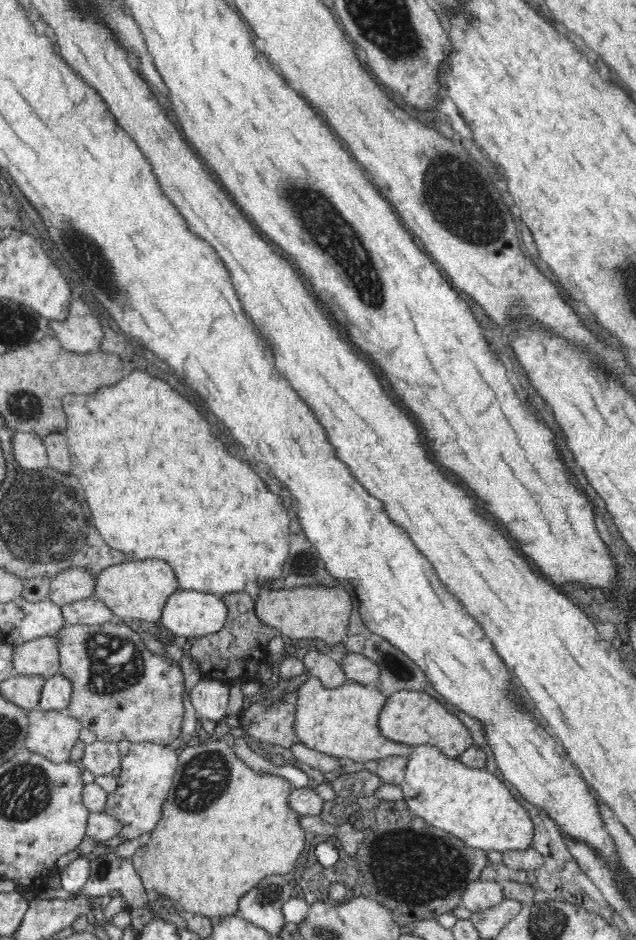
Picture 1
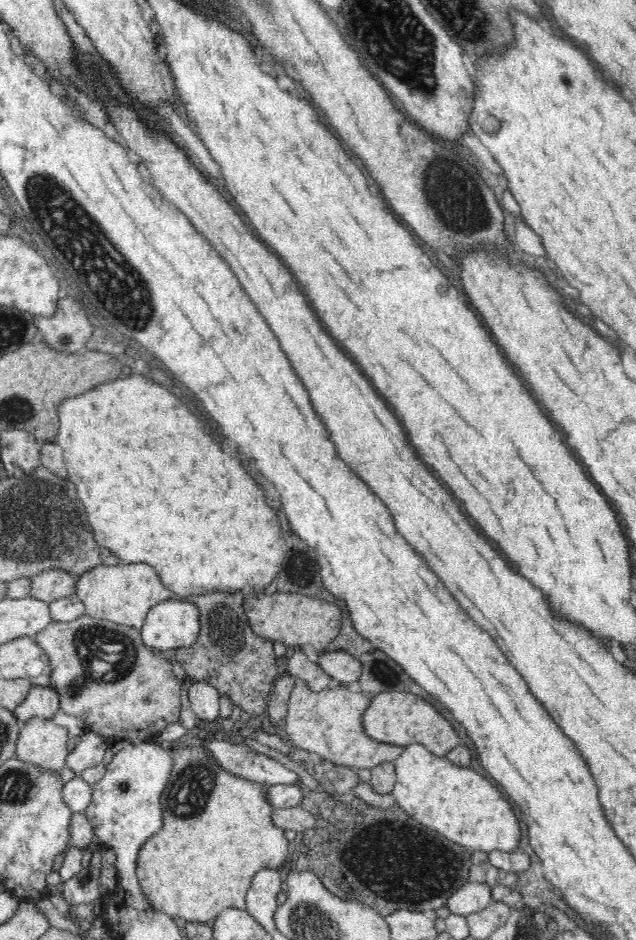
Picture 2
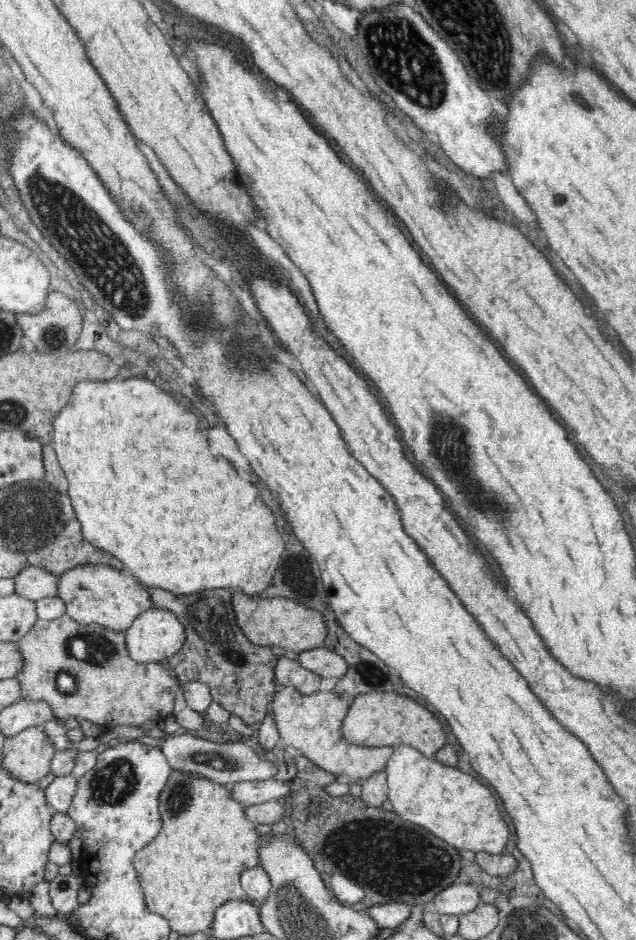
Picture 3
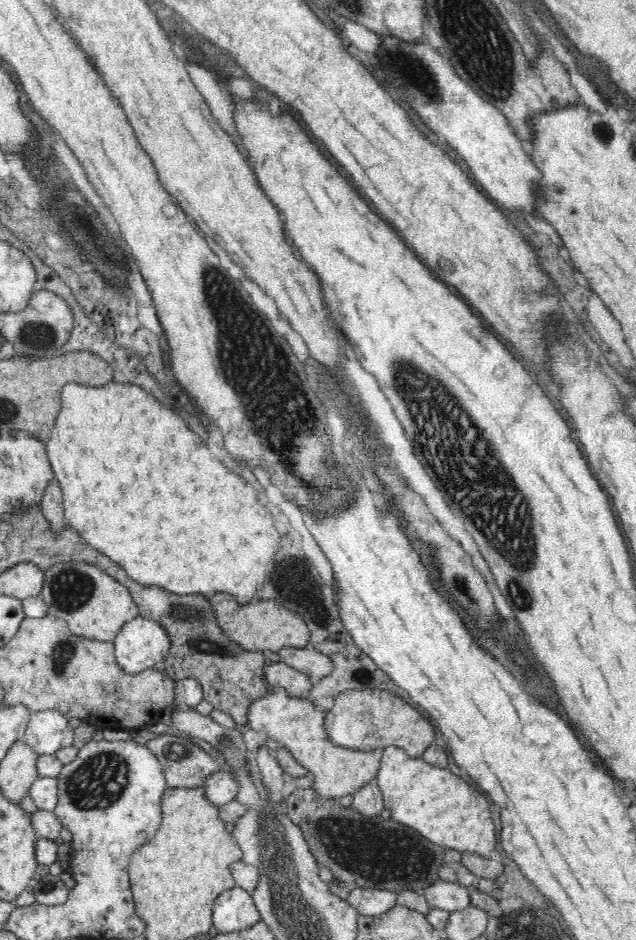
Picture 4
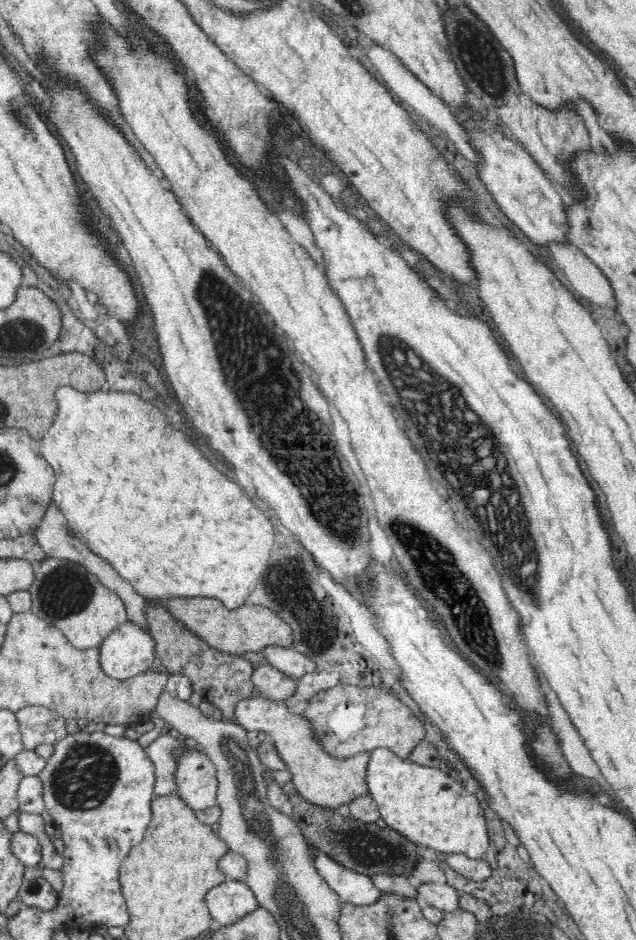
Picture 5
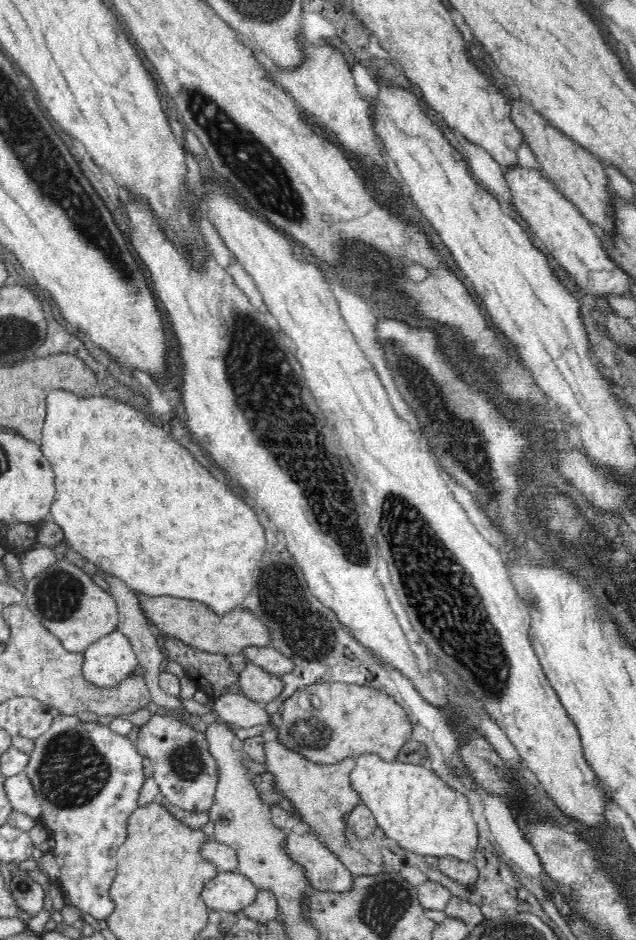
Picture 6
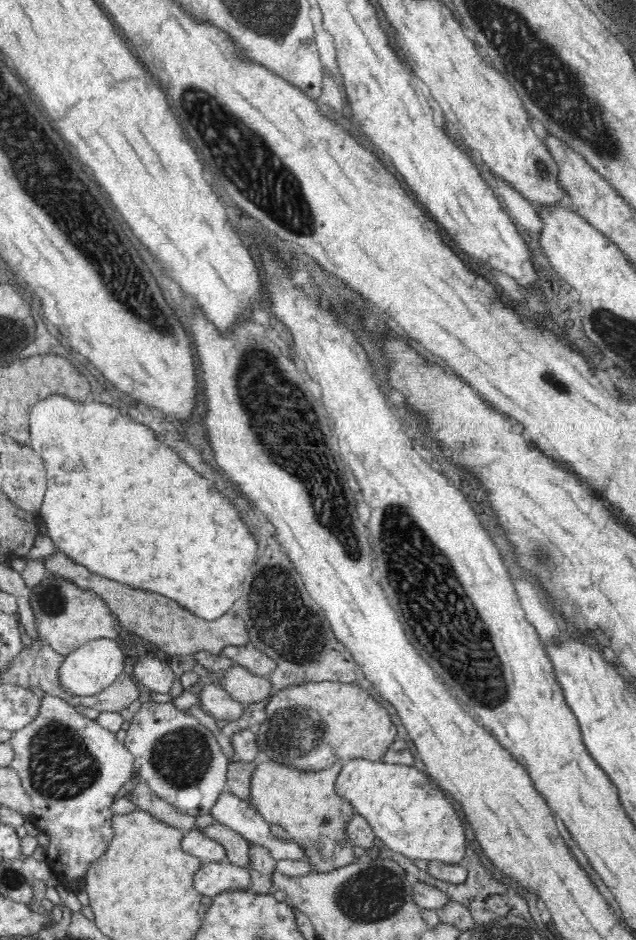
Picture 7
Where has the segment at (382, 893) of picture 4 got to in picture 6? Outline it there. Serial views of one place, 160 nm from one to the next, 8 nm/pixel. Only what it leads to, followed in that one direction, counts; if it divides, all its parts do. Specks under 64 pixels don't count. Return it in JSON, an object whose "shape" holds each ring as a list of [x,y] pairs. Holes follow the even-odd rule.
{"shape":[[[290,831],[284,853],[305,869],[310,886],[317,890],[346,892],[352,888],[354,876],[318,837]]]}

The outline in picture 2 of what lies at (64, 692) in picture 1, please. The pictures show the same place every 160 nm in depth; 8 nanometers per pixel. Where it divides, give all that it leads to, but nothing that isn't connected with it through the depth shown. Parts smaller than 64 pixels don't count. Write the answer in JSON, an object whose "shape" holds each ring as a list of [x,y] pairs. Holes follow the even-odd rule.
{"shape":[[[33,685],[28,696],[24,698],[24,702],[20,702],[13,712],[16,715],[16,721],[21,726],[34,717],[52,719],[60,708],[60,697],[58,697],[56,689],[50,685]]]}

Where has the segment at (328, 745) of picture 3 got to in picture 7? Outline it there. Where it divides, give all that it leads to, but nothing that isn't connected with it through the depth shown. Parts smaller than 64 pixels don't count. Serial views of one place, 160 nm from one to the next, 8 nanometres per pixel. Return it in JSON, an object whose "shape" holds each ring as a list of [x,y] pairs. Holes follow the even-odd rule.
{"shape":[[[206,685],[199,694],[200,706],[220,724],[229,721],[240,720],[244,714],[245,704],[238,702],[222,686]],[[258,762],[250,780],[249,804],[272,825],[280,825],[289,838],[308,855],[312,871],[324,872],[357,863],[352,851],[354,843],[348,838],[346,828],[355,810],[348,801],[336,793],[334,782],[340,774],[342,763],[333,763],[320,771],[293,770],[280,762]]]}

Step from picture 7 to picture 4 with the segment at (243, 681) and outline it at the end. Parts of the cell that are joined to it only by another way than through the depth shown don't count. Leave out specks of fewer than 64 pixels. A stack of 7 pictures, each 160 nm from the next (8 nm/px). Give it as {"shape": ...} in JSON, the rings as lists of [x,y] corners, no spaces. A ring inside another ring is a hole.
{"shape":[[[284,661],[268,662],[264,667],[264,679],[274,688],[284,688],[290,697],[304,697],[312,690],[308,675],[289,667]]]}

